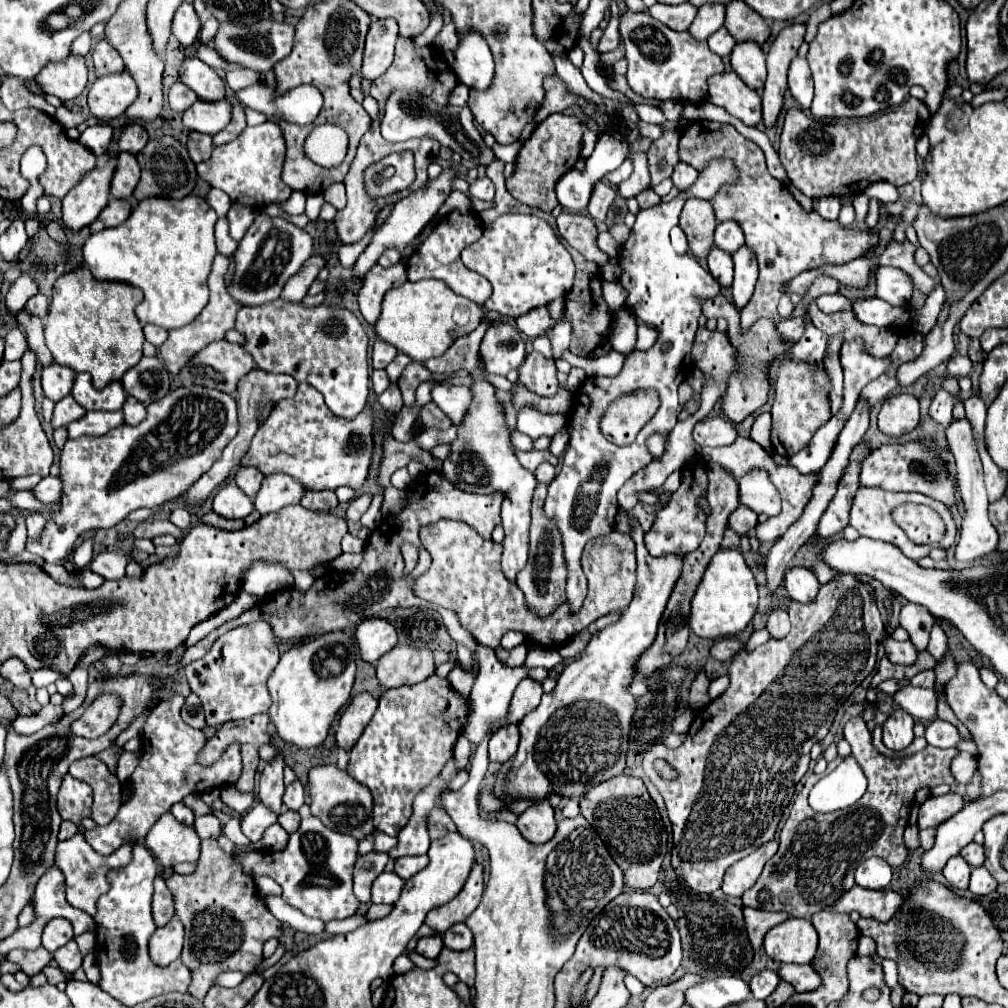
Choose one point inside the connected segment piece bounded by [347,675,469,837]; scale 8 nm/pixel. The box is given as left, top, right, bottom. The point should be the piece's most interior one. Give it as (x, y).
(411, 736)

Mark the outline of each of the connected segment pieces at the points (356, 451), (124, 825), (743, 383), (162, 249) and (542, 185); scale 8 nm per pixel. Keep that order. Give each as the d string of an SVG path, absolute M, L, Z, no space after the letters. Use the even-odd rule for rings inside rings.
M299 383L293 397L281 399L273 407L269 419L255 433L241 465L257 467L265 475L289 473L311 491L335 491L337 487L359 491L365 485L371 467L373 427L375 413L369 405L361 415L349 421L331 413L317 389L309 383Z
M175 693L167 699L163 699L147 717L143 725L141 735L141 759L131 775L131 783L135 785L133 797L119 807L115 819L105 827L93 827L91 831L83 831L85 841L101 855L111 855L117 851L127 837L137 835L137 839L143 839L149 829L155 825L155 821L167 813L175 803L183 801L185 795L199 795L209 787L227 787L237 783L241 777L241 747L239 743L231 743L225 753L213 763L213 765L199 765L197 755L205 747L207 737L203 731L189 727L181 719L181 707L185 699ZM173 769L183 769L181 775L173 775Z
M717 293L715 297L709 297L701 303L703 307L703 315L707 319L727 319L728 332L731 343L739 349L737 351L737 363L735 363L735 371L731 373L729 379L729 387L725 391L723 397L723 411L727 415L727 419L735 425L743 423L751 413L755 413L759 407L763 407L769 399L769 393L773 391L771 381L769 381L769 365L783 353L785 350L785 343L777 337L777 331L773 329L771 321L757 321L757 325L753 325L753 329L749 333L741 333L740 330L740 314L739 311L733 309L733 305L729 303L729 299L721 293Z
M189 195L179 201L151 197L151 199L141 201L137 209L133 209L129 219L121 223L119 227L111 227L101 233L93 233L83 245L83 261L97 281L127 283L127 285L139 287L145 293L143 303L137 305L137 317L141 325L153 323L169 331L179 329L179 327L189 325L209 301L207 277L213 265L213 257L217 255L215 235L213 235L215 221L217 221L217 213L207 205L203 197Z
M555 113L555 115L549 115L545 121L541 121L531 133L531 137L523 143L517 155L515 171L511 177L507 177L507 191L519 203L533 205L541 211L553 211L559 205L555 197L555 183L577 163L579 151L581 151L579 147L581 133L583 133L583 125L579 123L577 117Z

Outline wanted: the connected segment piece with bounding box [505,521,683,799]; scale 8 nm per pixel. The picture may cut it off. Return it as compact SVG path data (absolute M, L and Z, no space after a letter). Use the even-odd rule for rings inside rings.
M638 521L632 524L630 536L635 542L636 552L636 576L635 595L631 605L621 613L619 621L601 629L595 633L585 647L585 651L565 665L563 673L557 679L557 687L551 693L543 693L541 703L537 709L527 713L523 721L519 721L521 731L521 743L519 751L513 757L513 765L505 779L505 789L517 797L517 799L543 799L549 793L559 793L565 797L579 797L585 789L607 781L609 777L615 777L623 773L625 759L627 759L627 743L629 743L629 727L631 717L635 713L635 697L627 691L629 683L635 675L635 661L643 649L647 649L657 635L657 625L663 615L663 609L669 601L669 595L677 583L677 579L683 573L683 555L681 553L669 553L663 557L651 557L645 549L644 535Z

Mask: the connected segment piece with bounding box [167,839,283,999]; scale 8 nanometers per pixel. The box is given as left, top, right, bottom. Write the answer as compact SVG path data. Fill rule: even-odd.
M215 839L201 841L201 857L193 873L173 873L167 885L175 897L175 913L185 927L181 961L193 975L189 993L195 999L203 999L213 985L213 977L223 971L251 973L263 961L263 943L283 935L281 921L277 921L259 899L253 877L247 875L241 863L233 855L227 855Z

